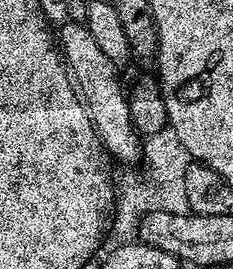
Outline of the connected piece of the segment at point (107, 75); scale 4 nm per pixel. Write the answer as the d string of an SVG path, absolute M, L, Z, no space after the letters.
M69 19L64 25L58 29L58 44L60 52L64 55L64 65L68 69L68 77L72 80L72 85L76 89L76 93L80 97L81 103L84 105L86 115L90 119L90 123L94 127L94 131L98 135L101 145L104 146L104 152L113 162L121 161L124 165L132 165L141 160L142 157L142 137L137 133L130 109L128 107L128 99L126 89L120 86L120 77L116 74L118 69L117 62L111 61L109 57L98 48L94 35L90 35L87 24L78 22L75 19Z

